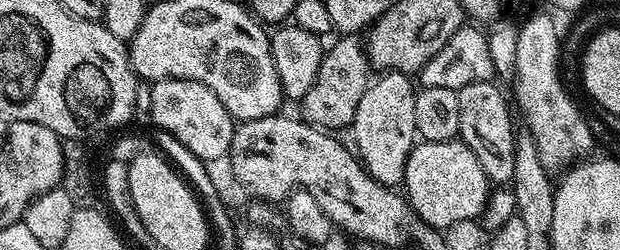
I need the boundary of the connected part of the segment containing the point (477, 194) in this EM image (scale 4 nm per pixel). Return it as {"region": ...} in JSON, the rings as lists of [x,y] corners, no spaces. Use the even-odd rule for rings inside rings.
{"region":[[[460,139],[452,141],[421,141],[413,146],[407,159],[403,193],[409,206],[422,221],[438,231],[459,223],[459,219],[478,220],[485,210],[491,183],[479,167],[479,159]]]}

